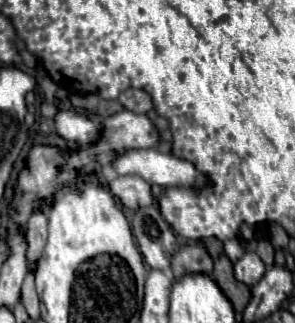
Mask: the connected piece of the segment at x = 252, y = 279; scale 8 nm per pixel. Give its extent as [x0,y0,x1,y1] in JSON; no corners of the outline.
[234,251,266,285]

